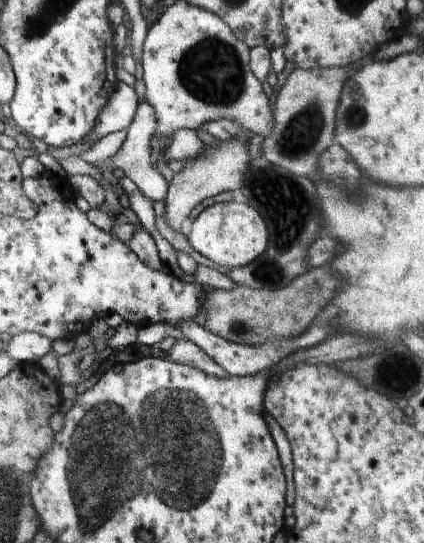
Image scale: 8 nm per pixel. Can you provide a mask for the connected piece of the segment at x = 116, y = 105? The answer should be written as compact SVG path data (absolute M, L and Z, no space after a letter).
M120 81L106 101L106 107L100 111L94 129L88 134L90 143L96 144L110 133L120 130L126 131L136 115L138 103L135 89Z

